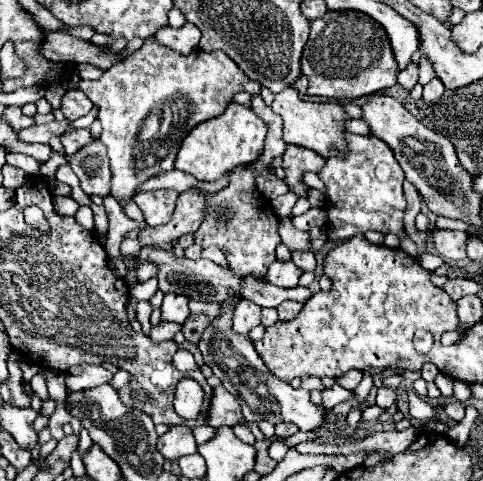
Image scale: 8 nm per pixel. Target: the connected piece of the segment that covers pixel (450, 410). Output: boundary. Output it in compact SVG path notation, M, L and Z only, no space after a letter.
M449 402L449 404L443 406L443 410L445 410L445 414L447 414L451 420L455 420L455 422L461 422L463 416L465 416L465 408L463 408L461 402Z

